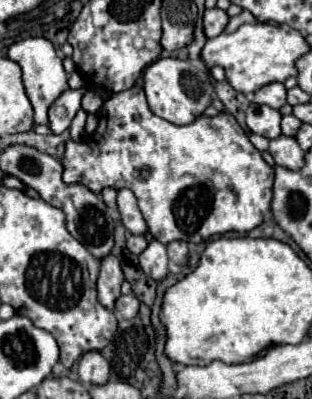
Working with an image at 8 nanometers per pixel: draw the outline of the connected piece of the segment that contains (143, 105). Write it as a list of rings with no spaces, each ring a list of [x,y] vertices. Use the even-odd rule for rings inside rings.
[[[133,86],[129,90],[123,90],[123,92],[117,92],[117,94],[109,96],[103,102],[101,110],[99,110],[99,126],[97,126],[97,130],[91,136],[79,140],[79,142],[67,140],[65,142],[65,152],[63,152],[61,164],[63,164],[63,176],[61,178],[63,178],[65,184],[83,184],[85,188],[93,190],[95,194],[101,194],[101,190],[107,188],[107,186],[111,186],[115,190],[129,188],[137,196],[137,200],[139,200],[139,210],[141,210],[141,214],[143,214],[143,218],[145,218],[145,222],[149,226],[149,232],[153,234],[153,238],[157,238],[163,244],[169,244],[173,240],[183,240],[183,242],[195,242],[195,244],[199,244],[199,242],[209,240],[211,236],[222,235],[227,232],[251,232],[253,228],[257,228],[263,222],[265,212],[269,210],[271,198],[273,198],[273,190],[271,190],[273,188],[273,168],[265,164],[265,160],[261,158],[261,152],[249,142],[247,132],[237,124],[237,120],[229,112],[221,112],[215,118],[199,116],[195,122],[191,122],[187,126],[175,126],[175,124],[171,124],[171,122],[155,116],[149,110],[147,100],[145,100],[145,94],[141,92],[141,86]]]

